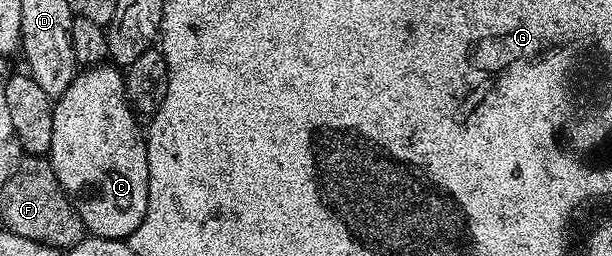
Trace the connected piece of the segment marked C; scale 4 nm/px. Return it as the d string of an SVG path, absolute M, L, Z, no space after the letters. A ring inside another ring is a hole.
M111 62L88 67L76 75L69 90L57 97L54 105L53 142L49 159L53 174L57 174L57 182L68 196L83 196L77 200L77 207L84 229L90 235L126 240L145 218L149 202L149 162L145 132L136 117L135 109L127 101L123 72Z

